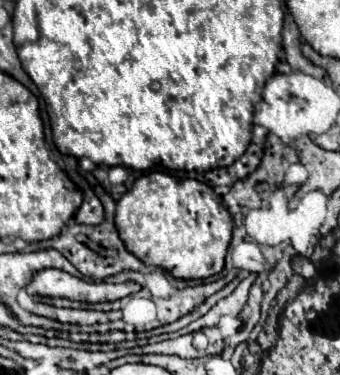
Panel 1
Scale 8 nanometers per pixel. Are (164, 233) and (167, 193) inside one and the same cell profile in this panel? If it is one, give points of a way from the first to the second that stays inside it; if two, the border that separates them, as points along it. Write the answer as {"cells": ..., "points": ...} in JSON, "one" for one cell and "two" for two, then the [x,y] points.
{"cells":"one","points":[[167,231]]}

